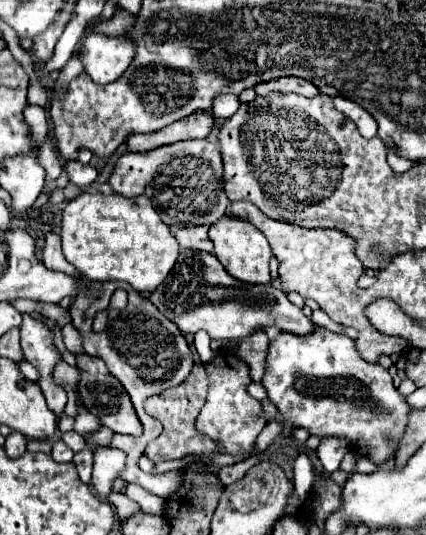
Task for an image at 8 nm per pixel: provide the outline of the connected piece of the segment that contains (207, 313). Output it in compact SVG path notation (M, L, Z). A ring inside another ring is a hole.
M181 250L173 270L165 282L151 292L149 300L159 308L159 312L163 312L163 316L177 324L183 334L205 330L213 340L245 338L257 328L265 328L269 324L275 324L283 332L293 334L307 334L315 328L301 308L293 306L281 290L273 288L273 284L243 284L231 278L213 254L199 250Z

